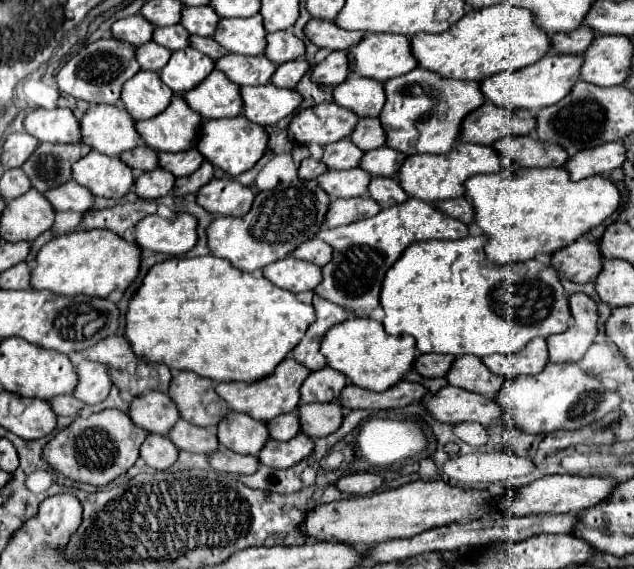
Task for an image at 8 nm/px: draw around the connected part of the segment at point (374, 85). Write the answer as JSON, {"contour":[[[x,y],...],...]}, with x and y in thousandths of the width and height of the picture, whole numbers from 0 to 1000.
{"contour":[[[555,135],[527,153],[527,181],[555,192],[568,206],[596,206],[606,178],[606,146],[584,135]]]}

